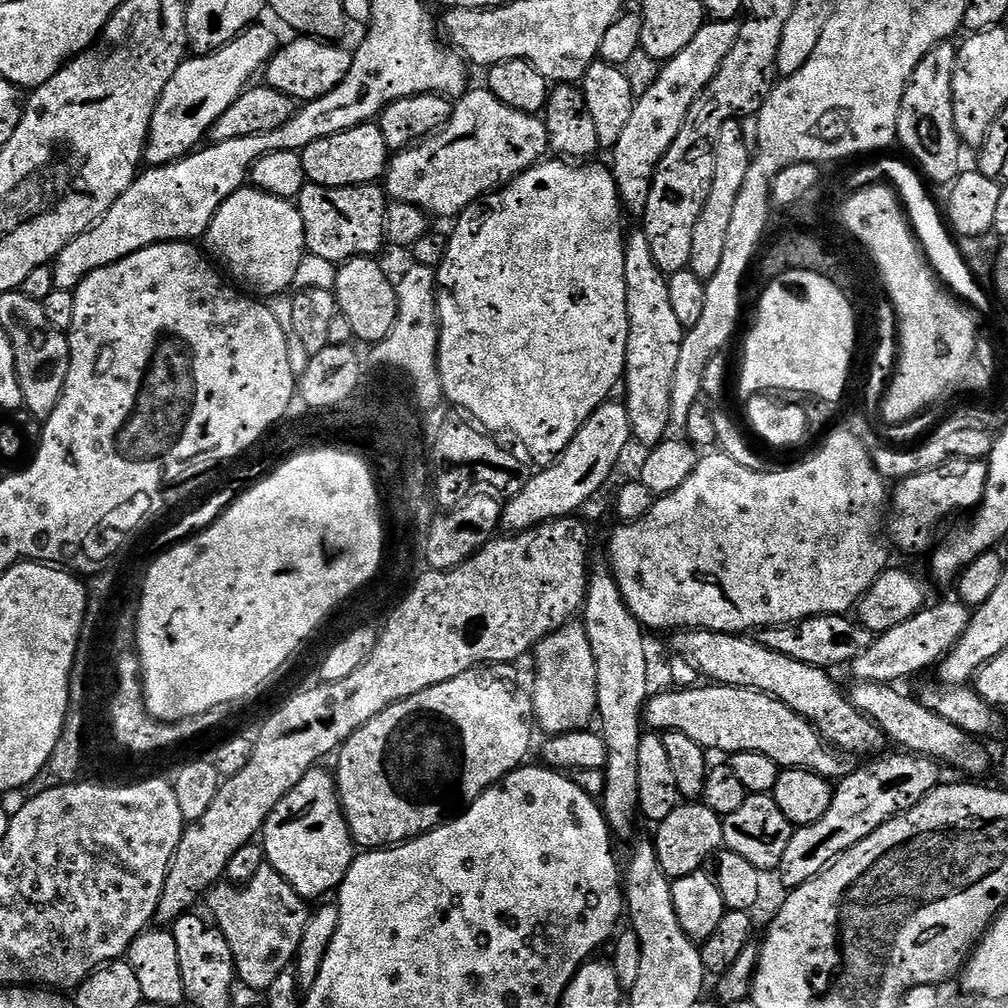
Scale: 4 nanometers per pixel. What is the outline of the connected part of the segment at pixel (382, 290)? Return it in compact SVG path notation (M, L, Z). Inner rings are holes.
M355 256L353 260L345 260L336 269L336 307L338 312L346 316L357 341L375 346L382 343L394 330L394 322L398 314L398 298L393 277L384 273L379 259L371 256Z

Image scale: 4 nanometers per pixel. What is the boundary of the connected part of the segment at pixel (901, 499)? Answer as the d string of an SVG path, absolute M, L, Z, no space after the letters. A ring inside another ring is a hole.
M961 458L950 459L939 468L900 480L890 496L890 536L892 532L897 546L904 552L920 552L928 547L931 549L936 527L959 508L975 509L984 499L987 481L988 466L983 459Z

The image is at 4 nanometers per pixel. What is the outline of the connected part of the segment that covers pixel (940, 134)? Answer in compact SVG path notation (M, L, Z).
M952 42L936 44L928 51L926 58L918 62L914 74L908 80L898 114L896 139L899 147L904 147L912 155L911 163L933 185L951 185L962 171L962 141L954 118L954 68L957 51L957 45L952 45Z

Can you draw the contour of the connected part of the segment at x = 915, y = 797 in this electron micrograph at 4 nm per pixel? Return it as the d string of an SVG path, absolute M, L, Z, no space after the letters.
M884 754L879 757L877 764L868 764L857 767L856 771L845 776L843 780L835 785L830 802L830 810L818 818L818 822L797 827L790 838L790 846L786 846L786 854L782 854L782 862L778 869L778 877L785 884L785 889L791 890L810 882L819 872L830 867L832 863L843 852L848 852L862 838L874 834L878 826L882 826L887 820L893 820L895 816L901 816L904 812L909 812L926 794L930 794L941 783L941 765L937 761L927 756L915 756L912 754L899 754L900 756L888 756Z

